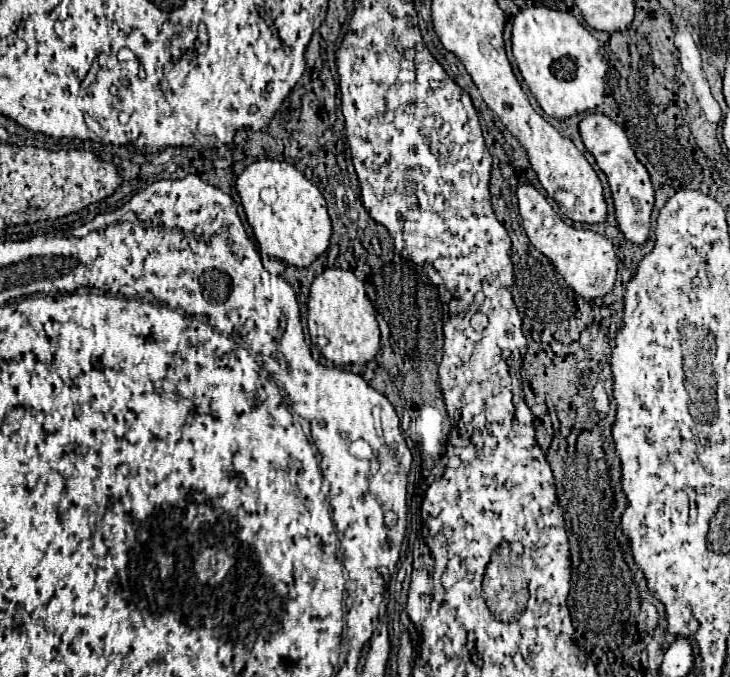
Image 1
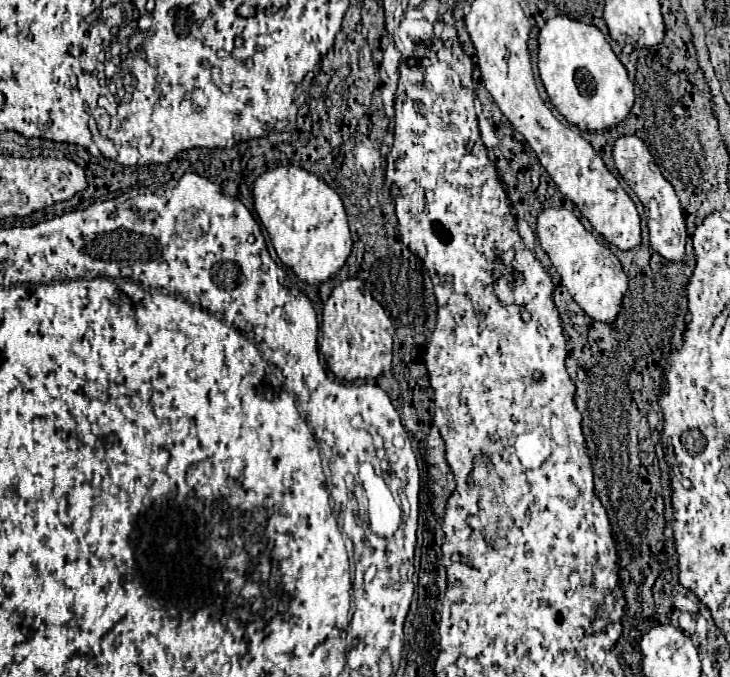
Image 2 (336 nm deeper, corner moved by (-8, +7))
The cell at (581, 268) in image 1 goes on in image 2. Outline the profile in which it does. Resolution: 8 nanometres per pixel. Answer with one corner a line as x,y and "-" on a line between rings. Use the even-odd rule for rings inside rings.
564,207
544,209
538,215
536,235
540,247
548,253
554,269
558,271
562,285
568,289
574,301
584,309
584,313
590,315
594,321
606,325
616,323
622,311
622,297
628,289
628,277
616,255
612,255
610,249
600,245
596,237
584,229
580,219

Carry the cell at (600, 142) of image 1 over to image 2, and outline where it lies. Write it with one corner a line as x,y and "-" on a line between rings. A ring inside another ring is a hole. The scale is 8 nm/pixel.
626,135
616,141
612,155
614,155
618,173
622,175
622,179
630,185
630,189
638,195
638,199
644,205
644,211
648,217
646,221
648,221
648,229
650,229
650,247
668,261
682,261
684,253
686,253
686,249
684,249
686,239
688,239
686,219
682,215
682,207
680,207
674,187
662,177
648,147
644,145
642,139
638,139
634,135

